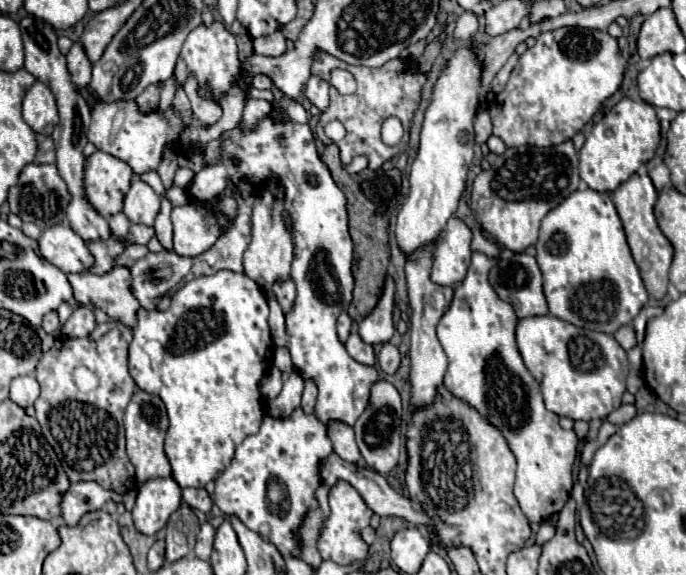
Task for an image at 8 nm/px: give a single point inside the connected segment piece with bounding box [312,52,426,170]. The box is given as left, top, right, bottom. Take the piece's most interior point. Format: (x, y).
(394, 89)

